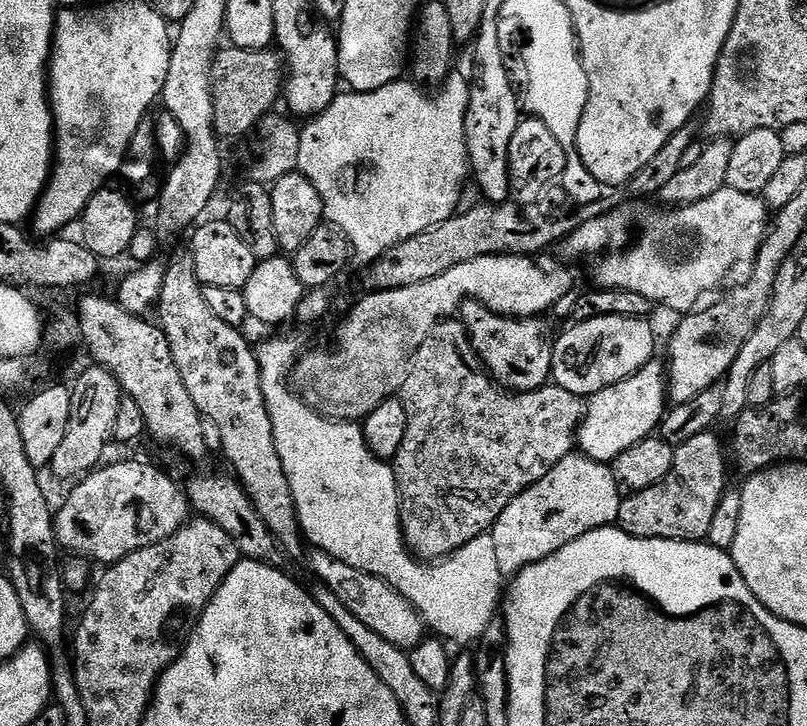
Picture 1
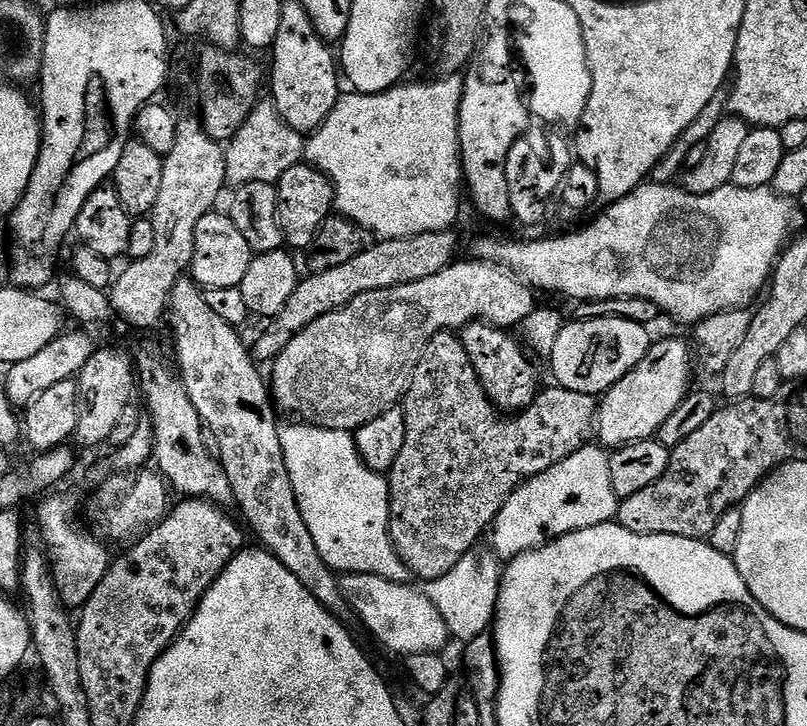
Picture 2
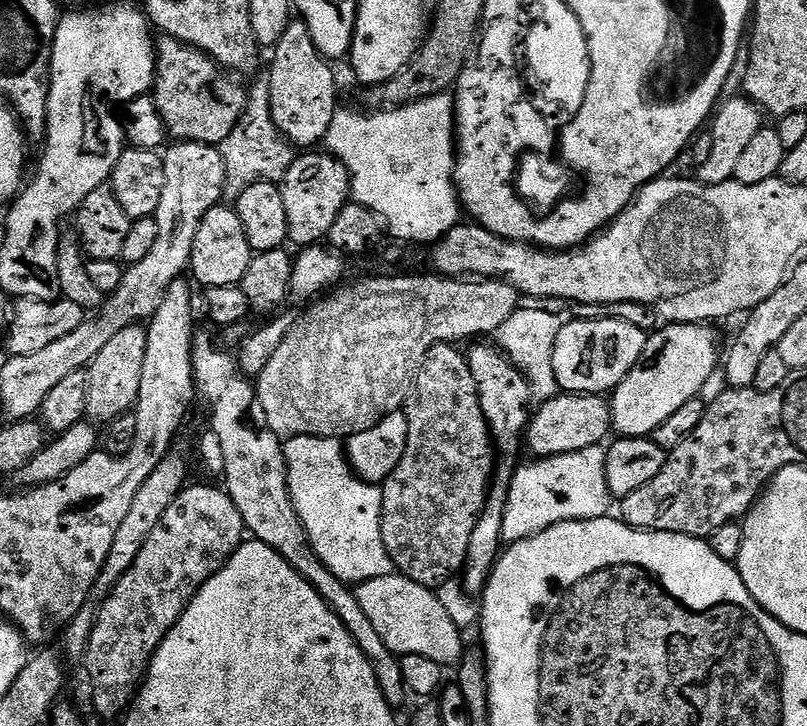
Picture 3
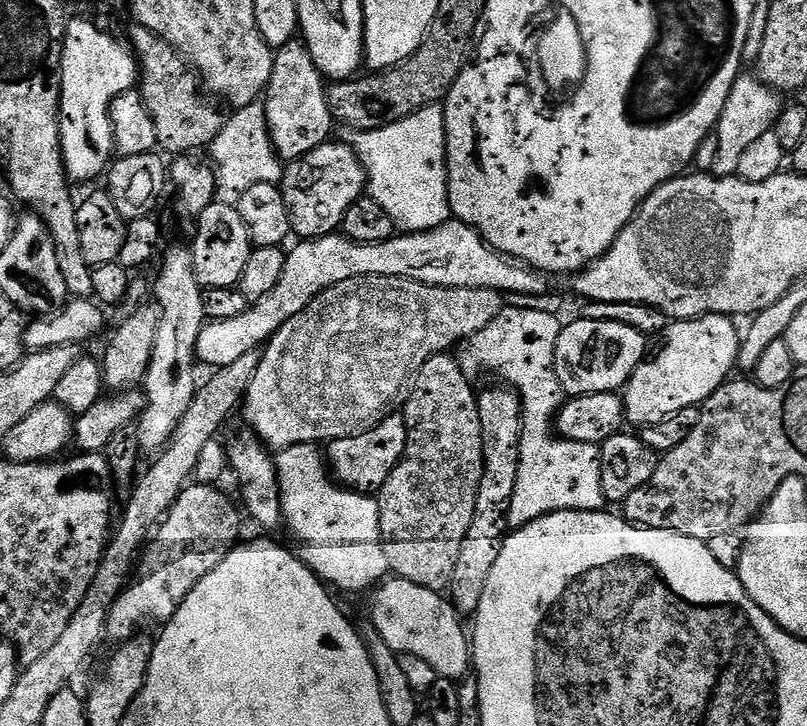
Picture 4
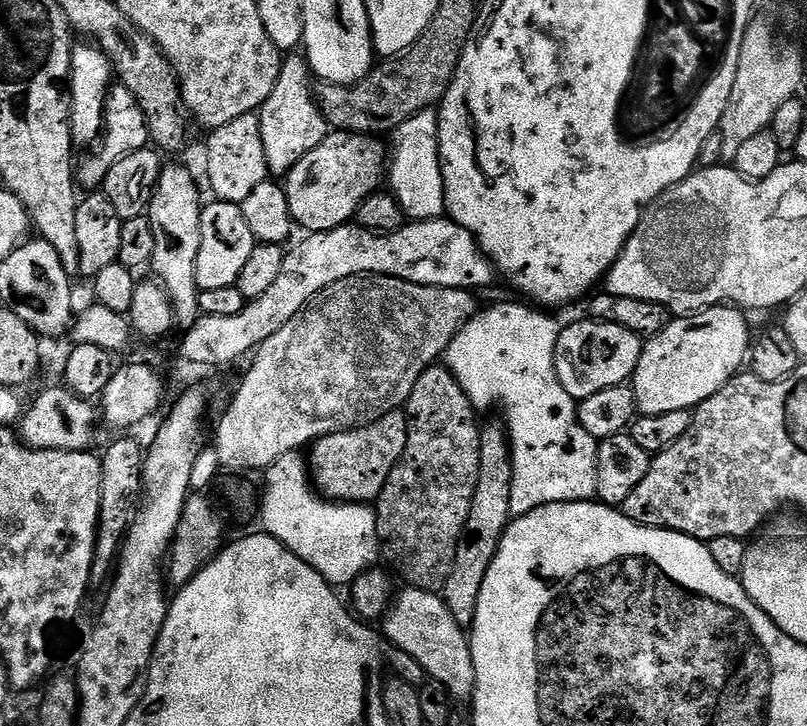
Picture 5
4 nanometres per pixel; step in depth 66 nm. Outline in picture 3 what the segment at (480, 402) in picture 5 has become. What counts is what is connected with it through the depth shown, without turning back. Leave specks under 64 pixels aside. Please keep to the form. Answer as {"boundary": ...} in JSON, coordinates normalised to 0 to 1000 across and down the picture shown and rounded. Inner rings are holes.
{"boundary":[[[659,421],[664,424],[641,423],[641,427],[627,444],[622,444],[620,453],[612,460],[613,478],[628,490],[629,497],[654,522],[659,533],[660,547],[673,554],[685,551],[695,539],[694,528],[686,515],[686,471],[691,471],[691,460],[696,445],[684,430],[678,430],[678,423]],[[747,616],[716,620],[711,625],[675,628],[658,635],[660,639],[641,643],[629,678],[629,696],[625,704],[625,749],[672,736],[682,725],[708,716],[740,716],[757,707],[761,685],[751,669],[751,621]]]}

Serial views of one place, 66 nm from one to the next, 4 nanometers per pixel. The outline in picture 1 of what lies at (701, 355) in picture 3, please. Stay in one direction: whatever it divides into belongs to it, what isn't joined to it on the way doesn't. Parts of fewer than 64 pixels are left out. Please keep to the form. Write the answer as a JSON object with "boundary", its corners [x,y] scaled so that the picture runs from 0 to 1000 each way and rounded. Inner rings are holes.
{"boundary":[[[804,496],[800,504],[796,504],[771,526],[751,532],[751,537],[741,537],[727,547],[724,577],[719,581],[716,596],[716,617],[722,627],[743,639],[757,640],[766,625],[771,625],[771,620],[781,620],[781,614],[796,609],[817,591],[828,550],[825,507],[815,496]]]}

